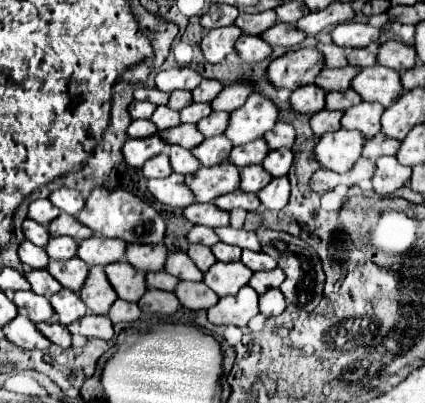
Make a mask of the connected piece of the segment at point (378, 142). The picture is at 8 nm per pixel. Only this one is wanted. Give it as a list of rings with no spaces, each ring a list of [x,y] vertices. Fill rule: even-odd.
[[[379,132],[379,134],[375,134],[375,138],[369,138],[363,144],[363,154],[361,156],[369,158],[369,160],[377,160],[381,156],[395,156],[399,146],[401,146],[399,140],[391,140],[391,138],[387,138]]]

